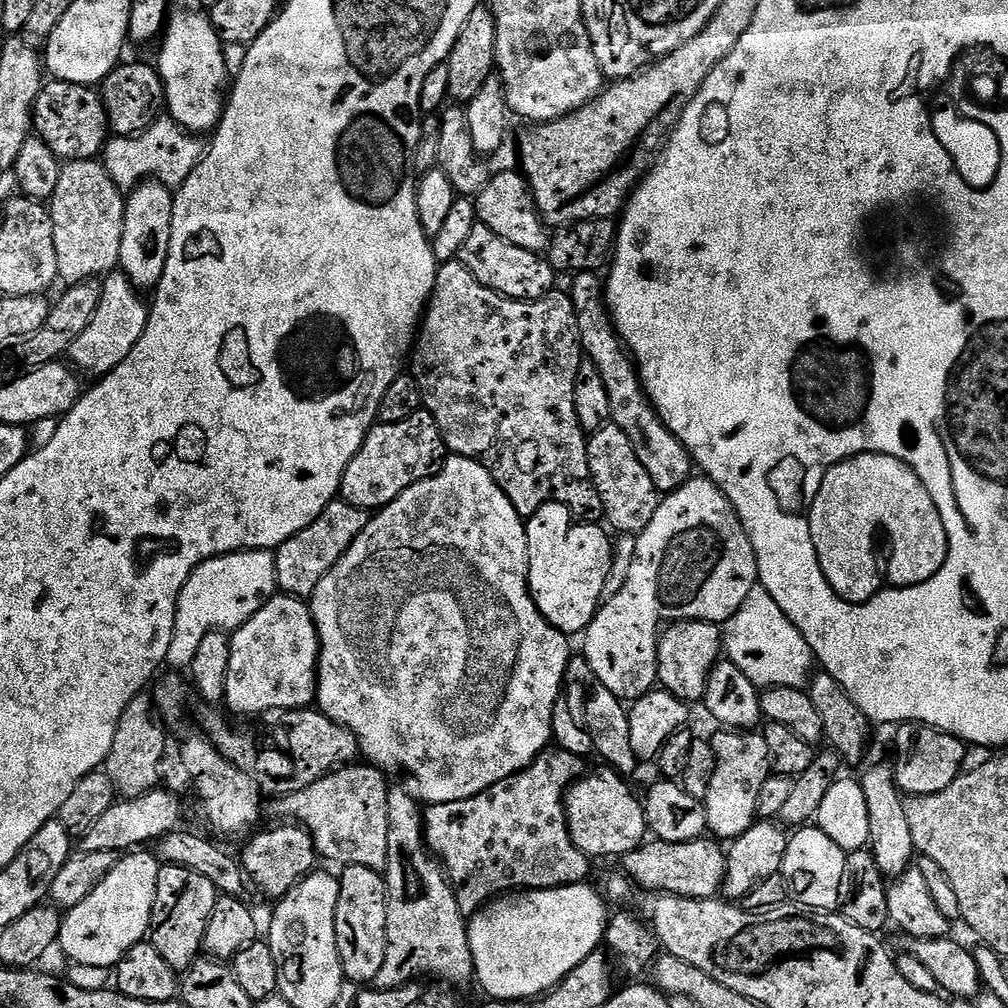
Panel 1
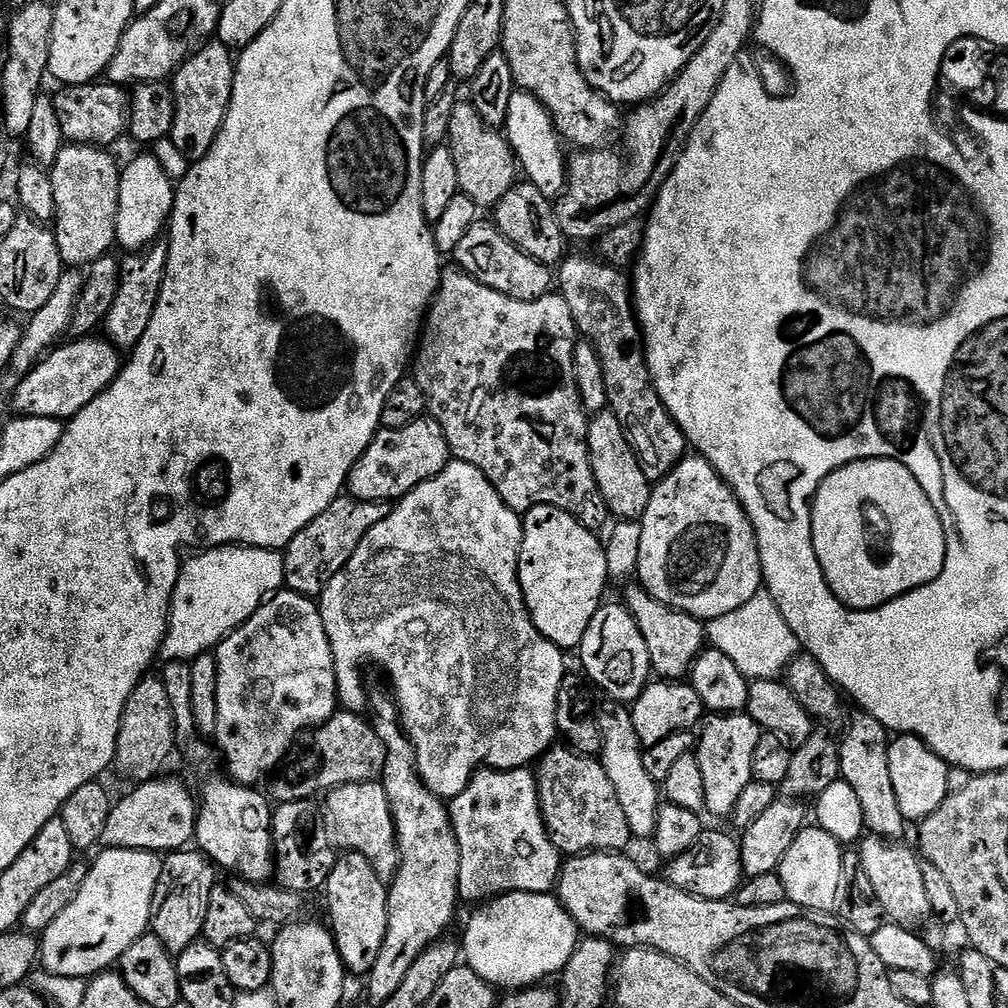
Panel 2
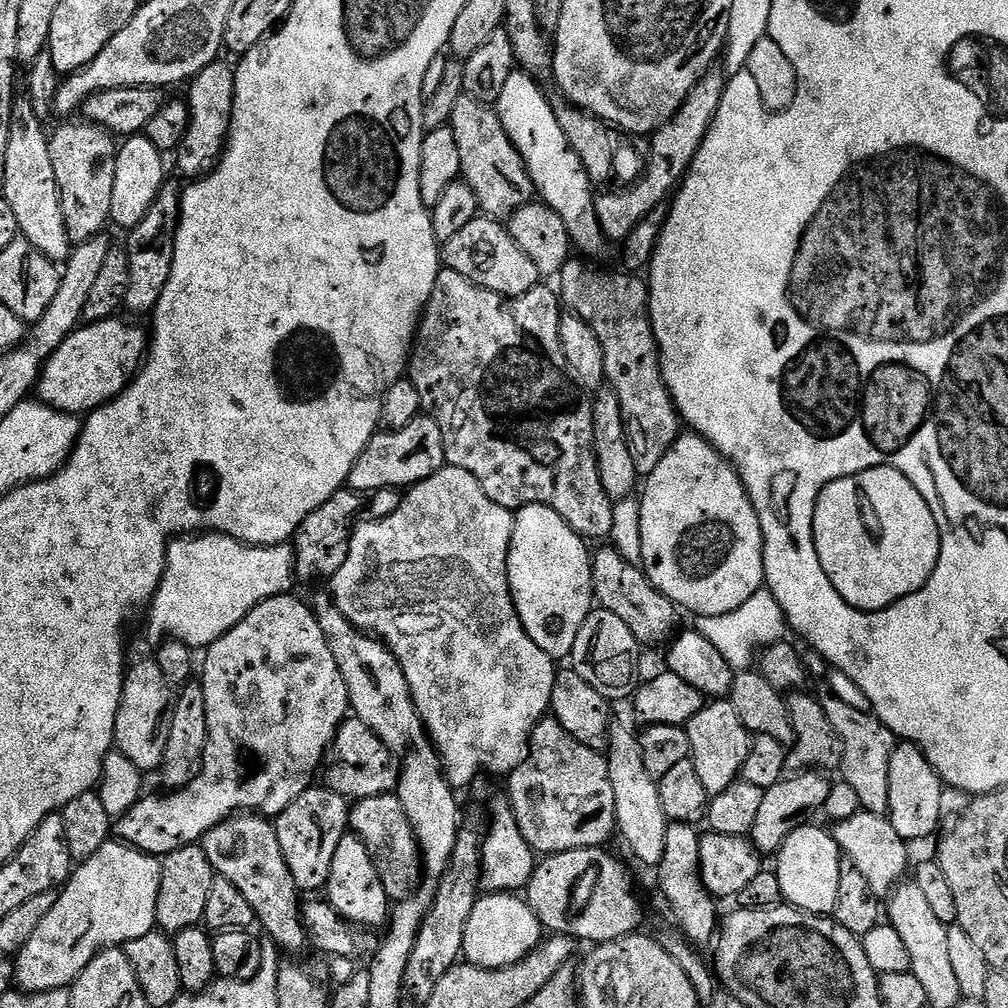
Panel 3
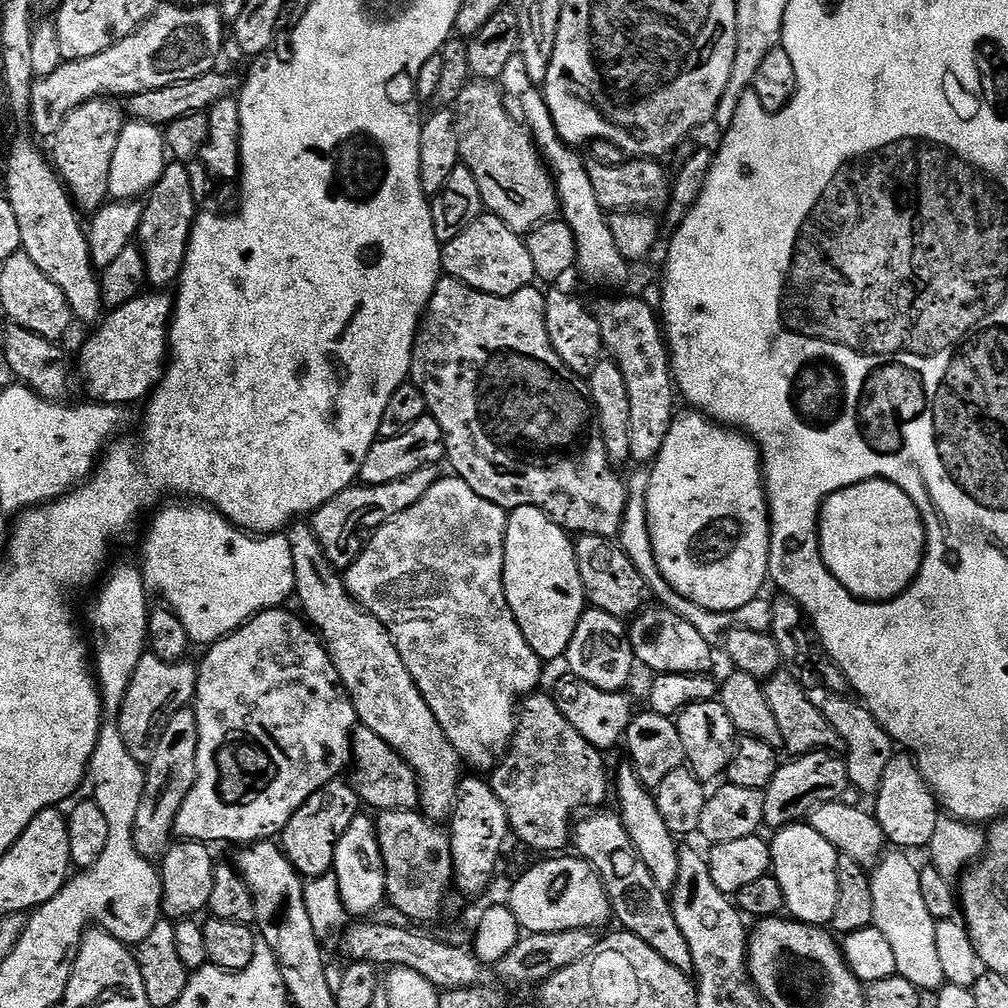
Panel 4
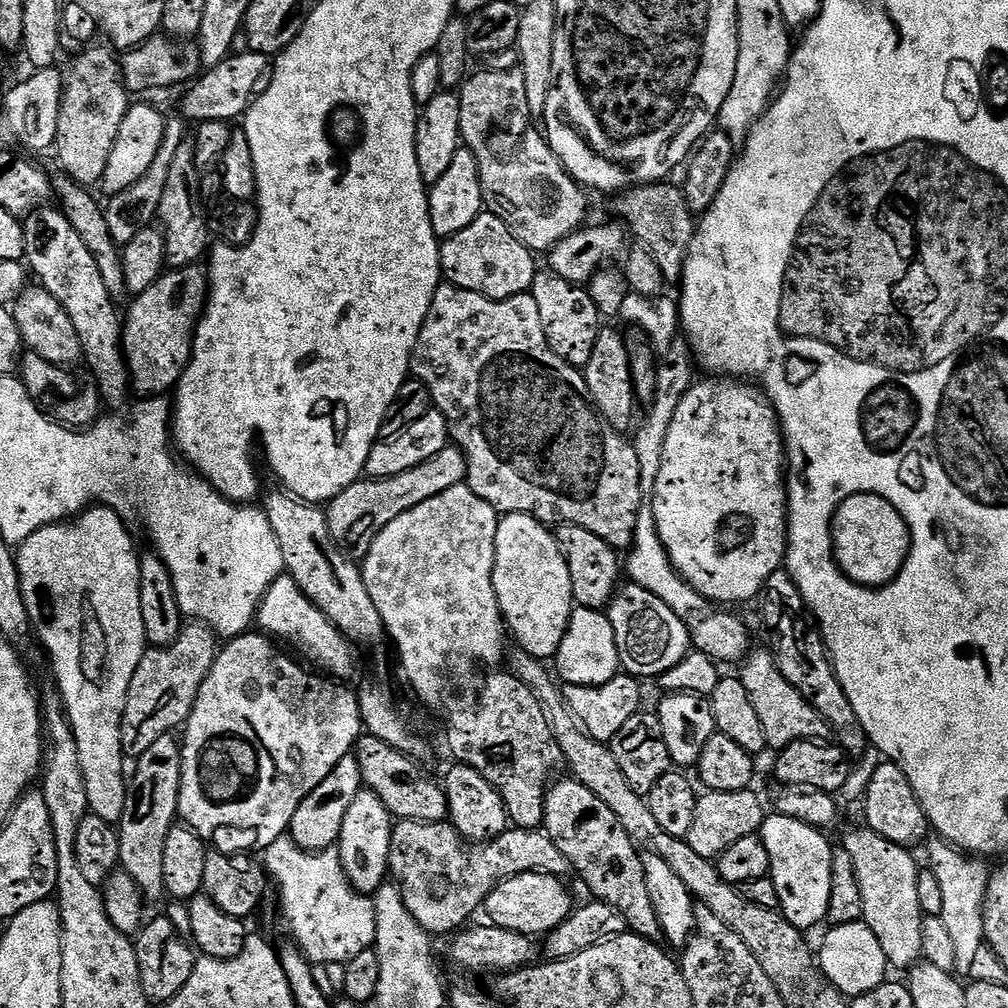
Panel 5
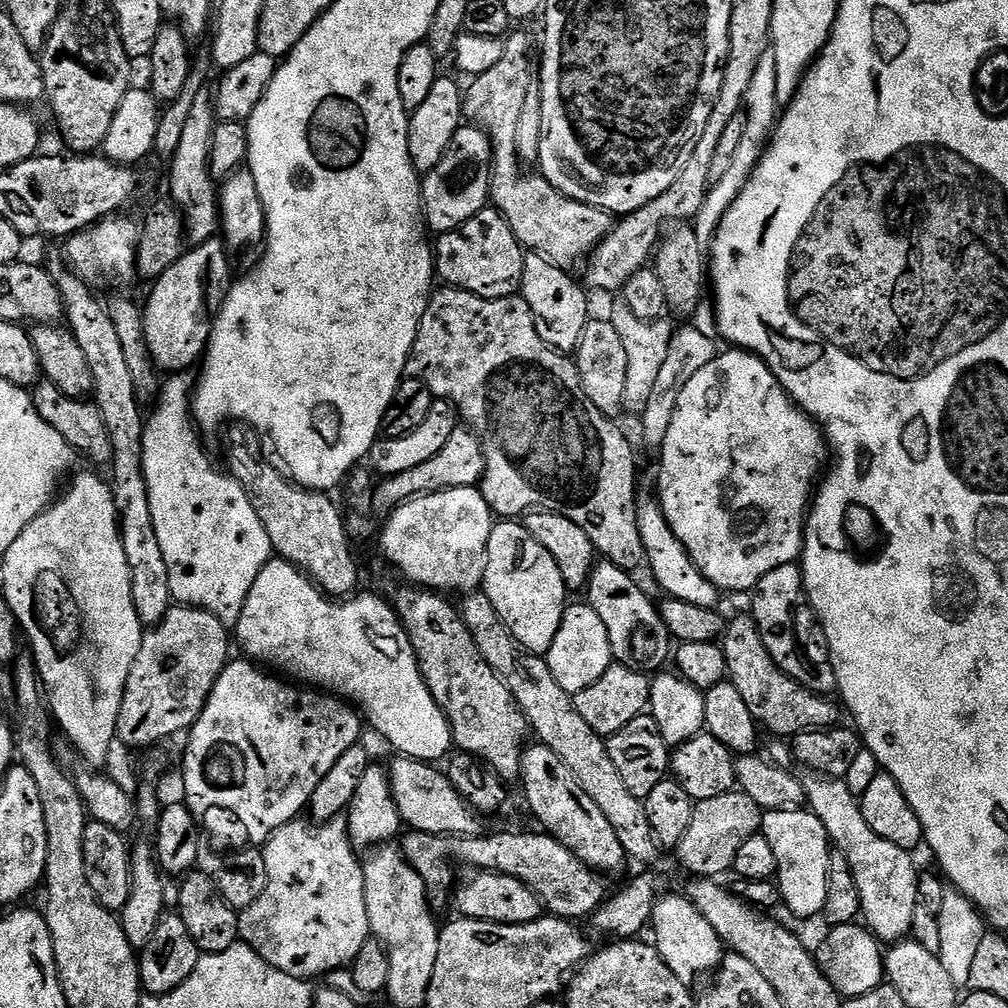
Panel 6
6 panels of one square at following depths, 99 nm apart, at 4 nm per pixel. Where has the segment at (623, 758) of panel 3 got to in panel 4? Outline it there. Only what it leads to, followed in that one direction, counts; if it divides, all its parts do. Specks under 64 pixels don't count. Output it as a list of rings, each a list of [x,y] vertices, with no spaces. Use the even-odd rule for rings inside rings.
[[[624,766],[624,769],[617,774],[616,780],[614,776],[614,796],[620,799],[620,808],[618,807],[620,821],[626,826],[626,834],[630,834],[630,842],[634,842],[642,862],[646,862],[646,870],[650,870],[654,882],[658,882],[663,892],[671,893],[678,876],[680,857],[678,840],[672,835],[666,822],[662,822],[662,814],[658,814],[655,795],[645,788],[631,766]]]

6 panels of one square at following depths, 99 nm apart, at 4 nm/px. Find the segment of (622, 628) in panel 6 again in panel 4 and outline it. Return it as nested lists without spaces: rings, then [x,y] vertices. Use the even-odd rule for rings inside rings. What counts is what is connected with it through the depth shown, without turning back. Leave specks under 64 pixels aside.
[[[663,606],[645,607],[636,613],[634,619],[627,625],[628,641],[632,647],[632,655],[641,665],[652,671],[652,674],[665,672],[687,672],[689,674],[704,674],[712,664],[713,645],[690,622],[678,618],[669,608]]]

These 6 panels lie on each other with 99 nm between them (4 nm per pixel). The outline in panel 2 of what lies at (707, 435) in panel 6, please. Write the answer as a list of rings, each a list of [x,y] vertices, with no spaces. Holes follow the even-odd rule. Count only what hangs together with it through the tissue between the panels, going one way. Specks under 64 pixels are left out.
[[[689,455],[666,479],[653,487],[640,529],[642,546],[638,546],[636,559],[638,580],[648,593],[663,604],[707,622],[722,618],[722,614],[730,614],[730,610],[738,610],[738,606],[746,606],[746,602],[761,591],[760,547],[750,518],[744,513],[731,486],[703,456]]]

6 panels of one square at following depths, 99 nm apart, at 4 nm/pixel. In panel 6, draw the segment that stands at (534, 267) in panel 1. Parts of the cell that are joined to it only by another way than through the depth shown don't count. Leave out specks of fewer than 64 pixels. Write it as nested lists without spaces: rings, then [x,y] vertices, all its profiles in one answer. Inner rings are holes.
[[[489,206],[483,208],[478,214],[474,214],[474,218],[462,222],[462,226],[449,232],[441,232],[435,237],[434,272],[439,279],[440,276],[444,279],[445,285],[461,288],[470,294],[480,296],[483,300],[497,300],[519,293],[522,286],[522,266],[525,255],[526,249],[518,242],[514,230],[510,230],[510,222],[506,222],[506,218],[497,212],[495,207]]]

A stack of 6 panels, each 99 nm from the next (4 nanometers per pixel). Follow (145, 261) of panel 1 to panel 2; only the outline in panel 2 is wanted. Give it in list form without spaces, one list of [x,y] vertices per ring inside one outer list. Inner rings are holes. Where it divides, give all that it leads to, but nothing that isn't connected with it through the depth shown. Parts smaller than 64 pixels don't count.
[[[154,154],[136,156],[120,173],[120,193],[118,194],[118,222],[116,223],[116,243],[125,253],[142,252],[152,247],[165,235],[172,218],[172,207],[176,201],[173,180],[162,170],[162,162]]]

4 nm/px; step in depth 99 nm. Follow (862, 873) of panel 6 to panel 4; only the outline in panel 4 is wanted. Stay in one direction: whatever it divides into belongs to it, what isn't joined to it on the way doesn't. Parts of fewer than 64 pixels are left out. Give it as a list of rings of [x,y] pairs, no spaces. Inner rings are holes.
[[[888,850],[881,855],[870,872],[870,894],[874,896],[872,923],[894,952],[896,975],[914,982],[914,986],[932,994],[944,987],[942,961],[938,959],[938,946],[934,943],[937,920],[931,916],[922,898],[919,886],[920,868],[907,860],[900,850]]]

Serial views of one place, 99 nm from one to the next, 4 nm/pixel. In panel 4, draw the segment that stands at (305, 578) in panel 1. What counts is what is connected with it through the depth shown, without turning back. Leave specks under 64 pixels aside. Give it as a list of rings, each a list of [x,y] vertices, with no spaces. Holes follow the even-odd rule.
[[[435,464],[426,466],[422,470],[414,470],[414,474],[406,474],[406,478],[398,478],[394,482],[385,484],[361,484],[342,490],[330,502],[322,505],[317,512],[311,513],[310,523],[326,558],[336,568],[347,570],[360,556],[366,540],[360,537],[360,528],[365,534],[371,534],[382,527],[390,518],[402,514],[402,510],[410,510],[414,502],[422,499],[422,494],[434,486],[442,478],[441,469]]]

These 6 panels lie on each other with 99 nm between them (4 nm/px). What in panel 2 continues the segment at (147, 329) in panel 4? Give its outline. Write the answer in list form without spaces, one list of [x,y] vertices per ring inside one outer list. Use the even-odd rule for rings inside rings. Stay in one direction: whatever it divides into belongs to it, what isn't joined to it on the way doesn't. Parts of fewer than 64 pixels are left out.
[[[95,335],[85,336],[51,349],[18,386],[12,396],[11,411],[16,416],[54,418],[67,422],[83,408],[90,406],[90,402],[94,402],[102,390],[116,381],[122,367],[121,349],[107,338],[96,339]]]

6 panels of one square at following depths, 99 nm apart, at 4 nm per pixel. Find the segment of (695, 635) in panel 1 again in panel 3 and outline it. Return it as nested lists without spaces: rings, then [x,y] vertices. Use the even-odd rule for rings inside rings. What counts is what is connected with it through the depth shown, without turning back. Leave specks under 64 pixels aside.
[[[605,546],[592,552],[592,590],[595,603],[603,611],[618,614],[641,646],[671,641],[677,635],[676,623],[682,617],[681,609],[652,585],[643,567],[626,562],[616,548]]]

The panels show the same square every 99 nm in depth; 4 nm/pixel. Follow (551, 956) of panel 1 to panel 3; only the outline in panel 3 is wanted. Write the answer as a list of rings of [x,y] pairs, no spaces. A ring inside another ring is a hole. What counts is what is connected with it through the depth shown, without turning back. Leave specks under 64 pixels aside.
[[[484,894],[466,922],[463,959],[482,968],[504,968],[516,964],[542,943],[542,925],[527,899],[516,894]]]

